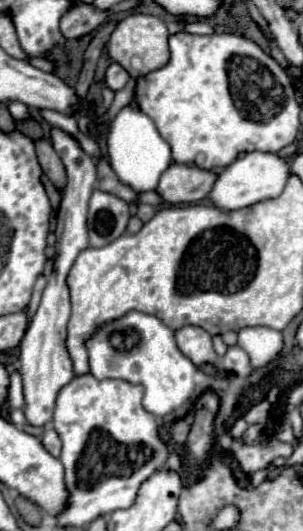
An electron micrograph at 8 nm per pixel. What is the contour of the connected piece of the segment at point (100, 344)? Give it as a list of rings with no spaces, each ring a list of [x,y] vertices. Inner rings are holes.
[[[130,311],[124,317],[106,323],[88,341],[88,353],[90,371],[94,377],[124,379],[128,383],[142,385],[142,407],[156,417],[164,417],[192,399],[194,373],[198,367],[178,349],[174,331],[166,327],[158,317]]]

